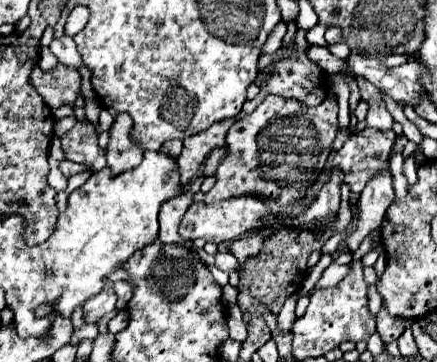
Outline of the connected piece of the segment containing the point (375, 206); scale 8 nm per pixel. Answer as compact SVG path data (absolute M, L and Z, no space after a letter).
M385 171L385 175L379 175L369 183L369 187L363 189L359 201L357 201L357 223L353 231L345 237L345 249L351 253L359 247L359 243L375 229L381 227L381 219L385 217L387 207L393 203L395 191L393 191L393 179L391 173Z

